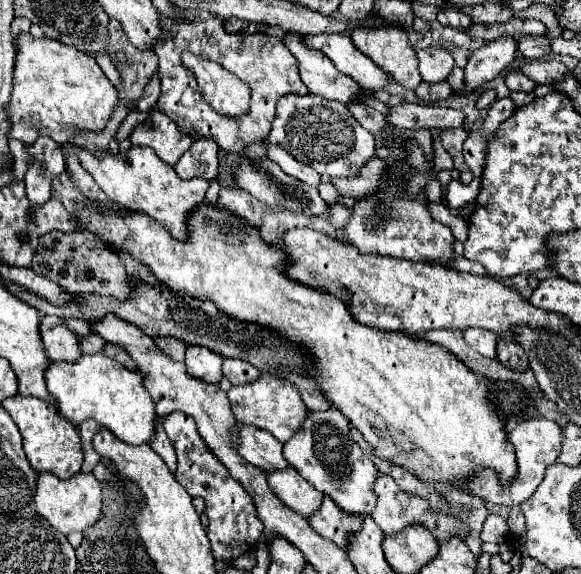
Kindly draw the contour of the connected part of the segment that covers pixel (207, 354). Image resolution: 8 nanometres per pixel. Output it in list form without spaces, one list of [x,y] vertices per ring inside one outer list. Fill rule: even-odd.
[[[188,344],[184,364],[186,372],[202,382],[218,384],[222,378],[222,356],[204,346]]]

